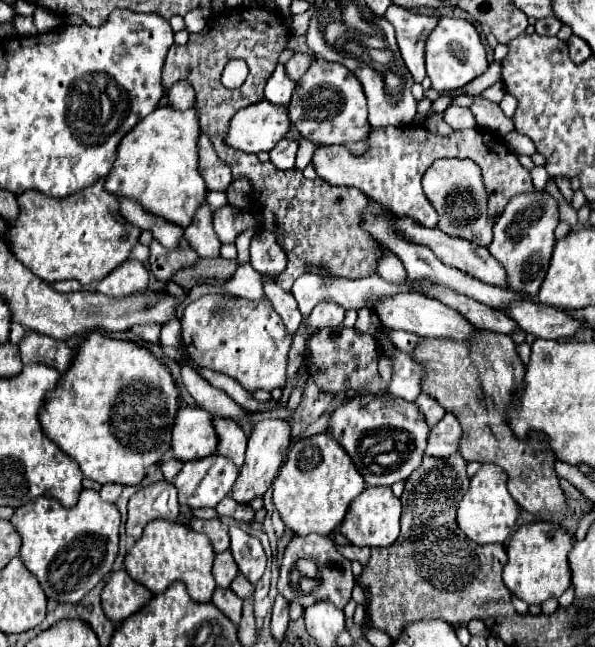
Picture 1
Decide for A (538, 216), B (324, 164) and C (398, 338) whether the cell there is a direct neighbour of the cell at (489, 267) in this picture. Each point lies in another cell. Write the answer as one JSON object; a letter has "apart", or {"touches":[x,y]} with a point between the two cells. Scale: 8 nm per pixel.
{"A":{"touches":[501,264]},"B":{"touches":[416,222]},"C":"apart"}

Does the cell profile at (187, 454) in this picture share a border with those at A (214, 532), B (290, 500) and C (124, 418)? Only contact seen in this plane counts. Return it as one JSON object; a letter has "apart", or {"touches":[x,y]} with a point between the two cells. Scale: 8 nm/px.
{"A":"apart","B":"apart","C":{"touches":[172,430]}}

